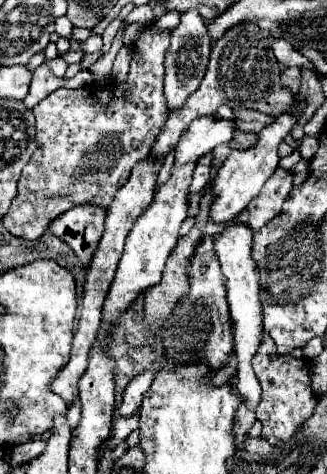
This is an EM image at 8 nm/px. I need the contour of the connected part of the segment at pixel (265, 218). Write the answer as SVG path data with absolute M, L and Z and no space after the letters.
M276 169L274 175L264 183L260 195L250 201L248 205L248 225L256 233L260 231L270 219L274 219L282 211L284 199L292 191L292 173L284 169Z

